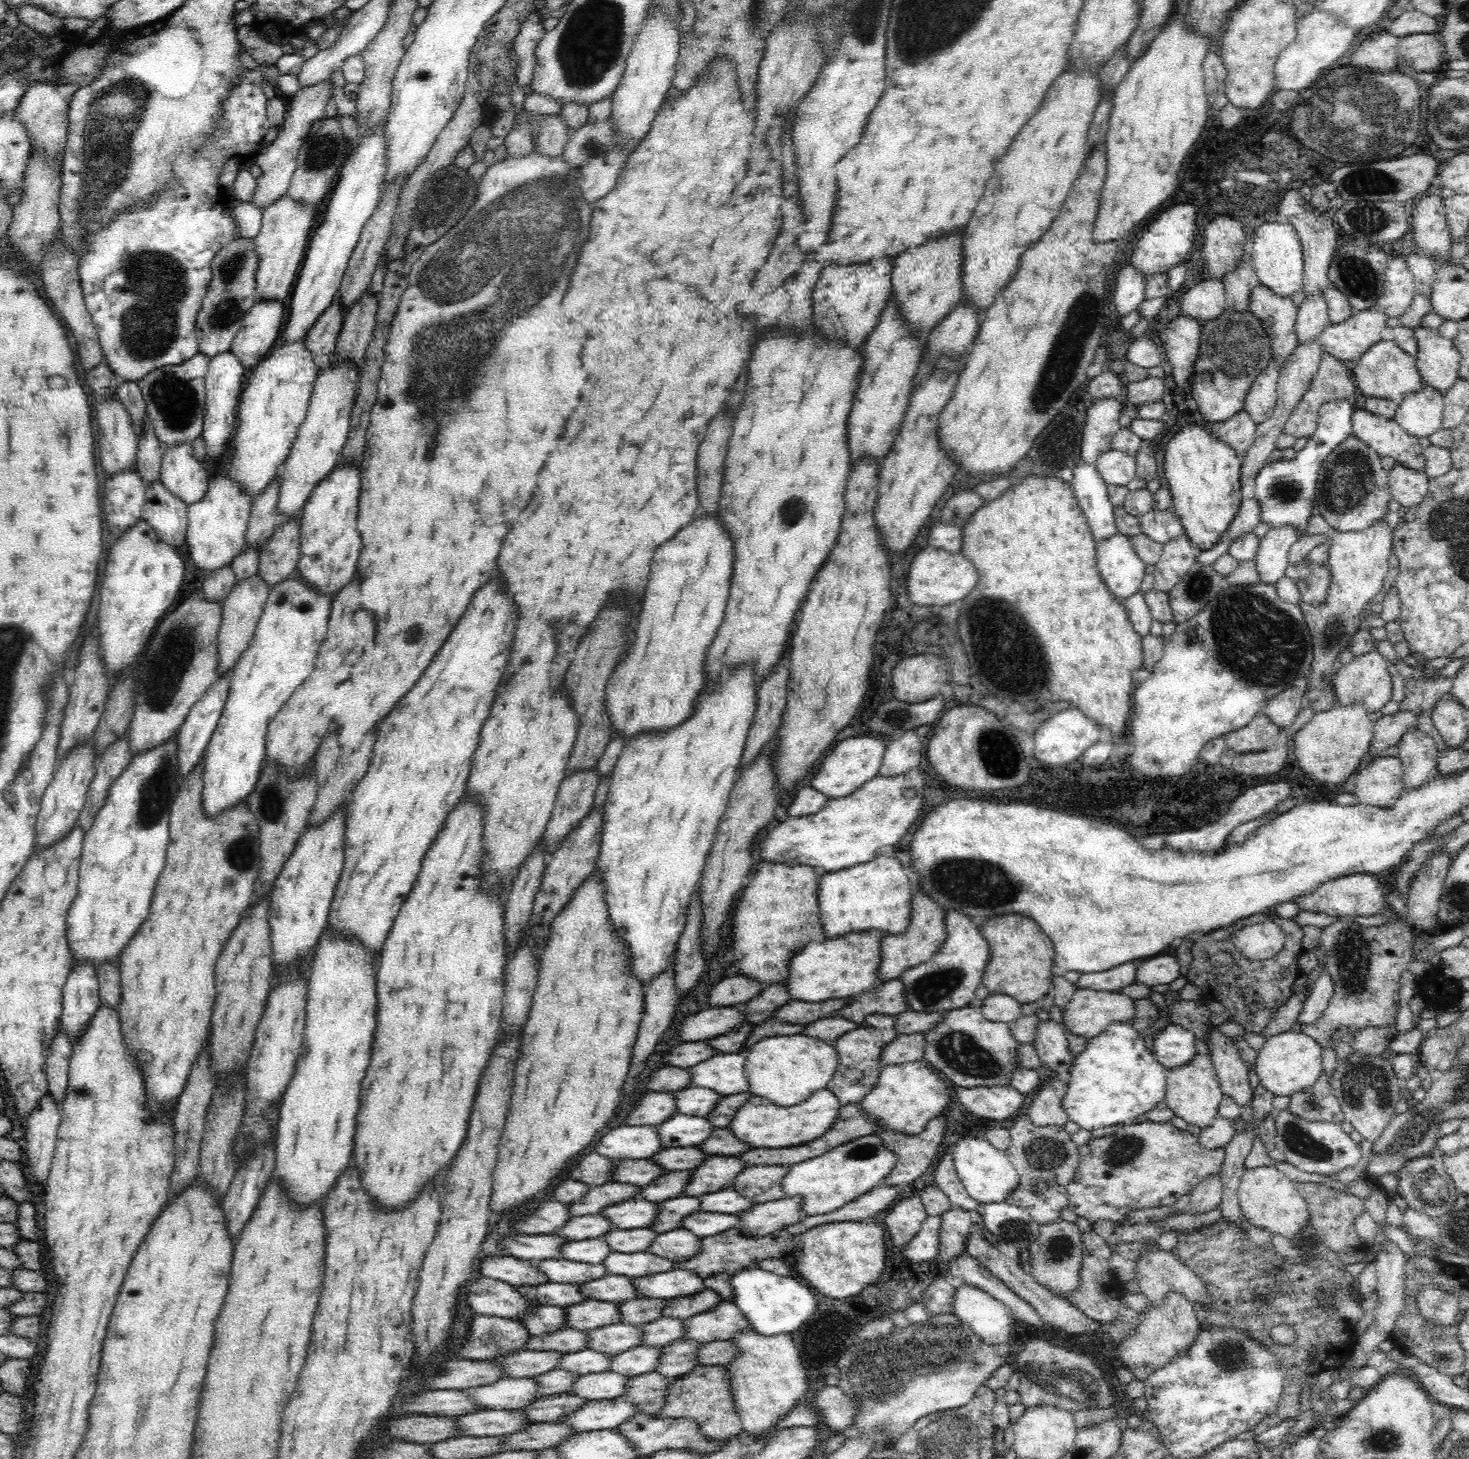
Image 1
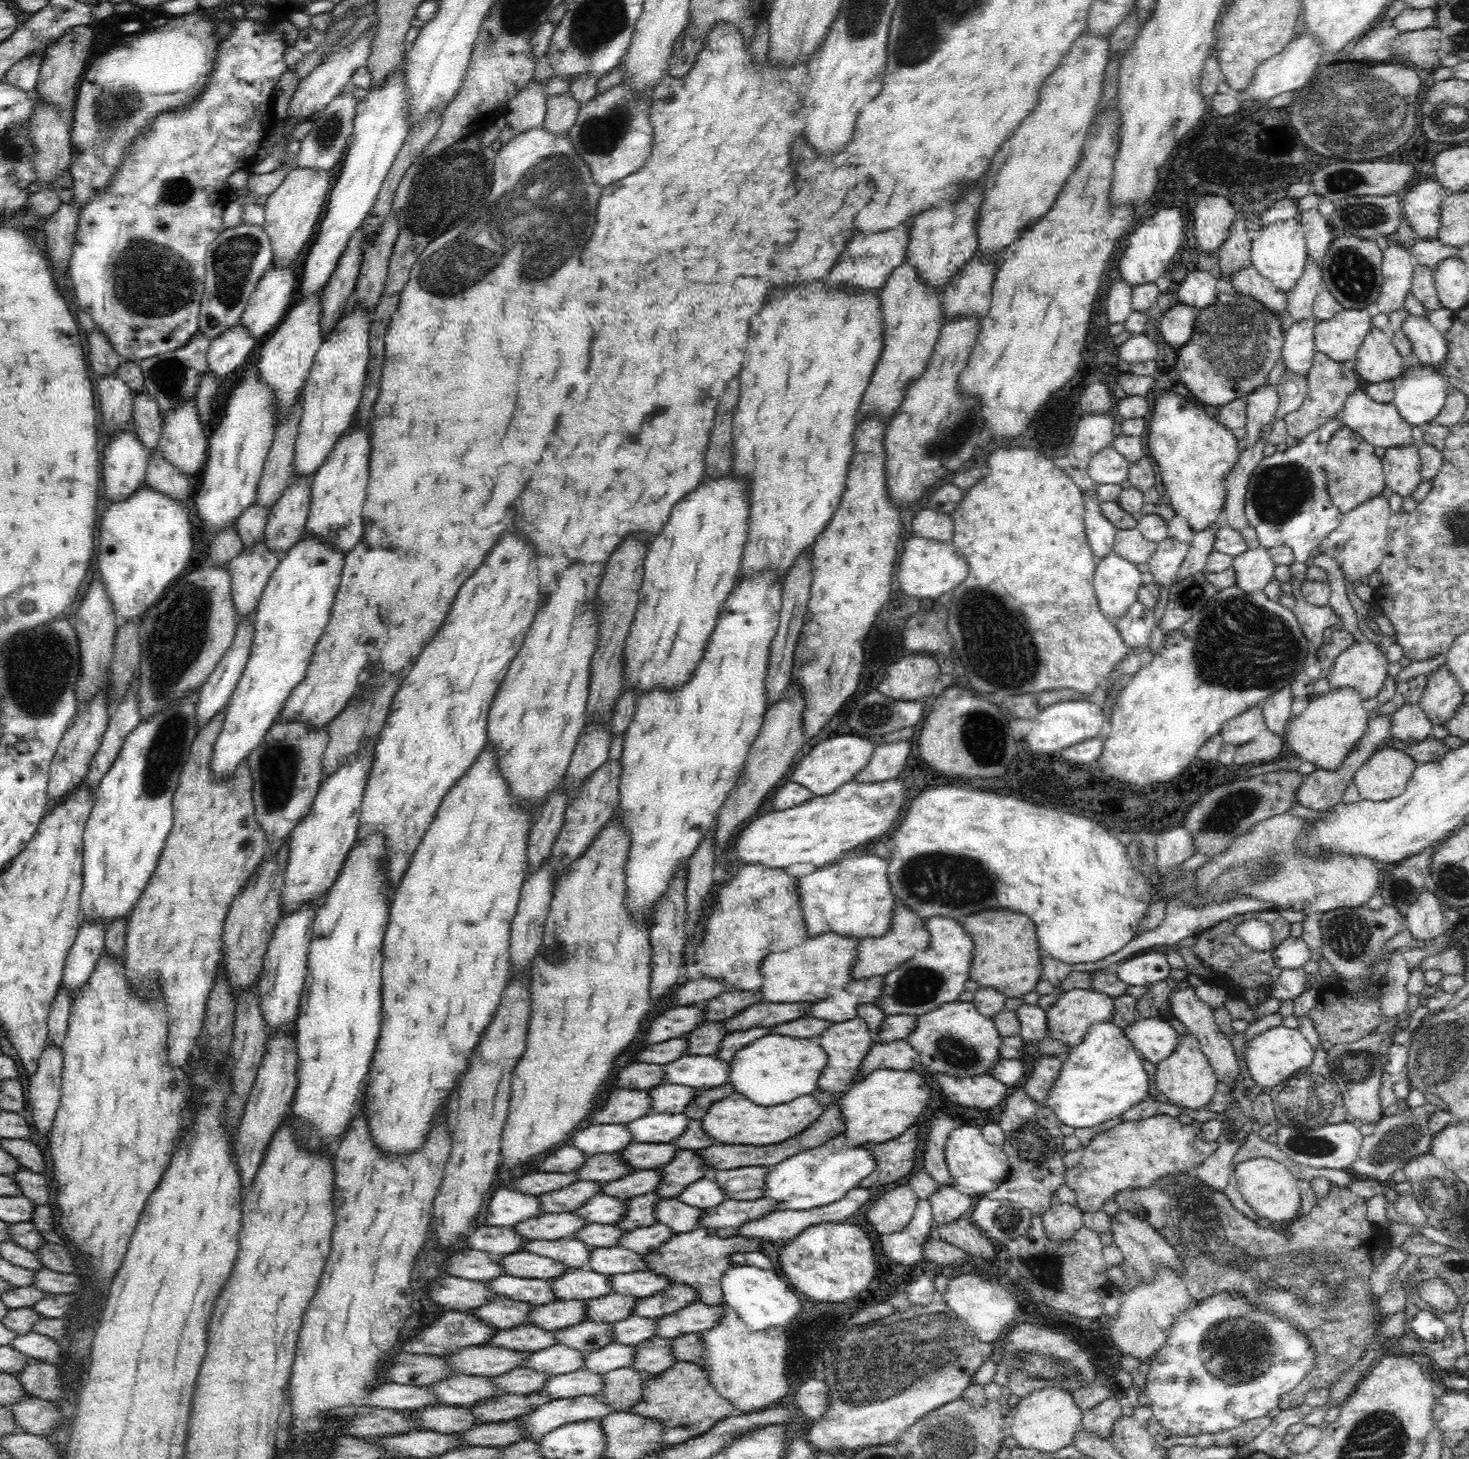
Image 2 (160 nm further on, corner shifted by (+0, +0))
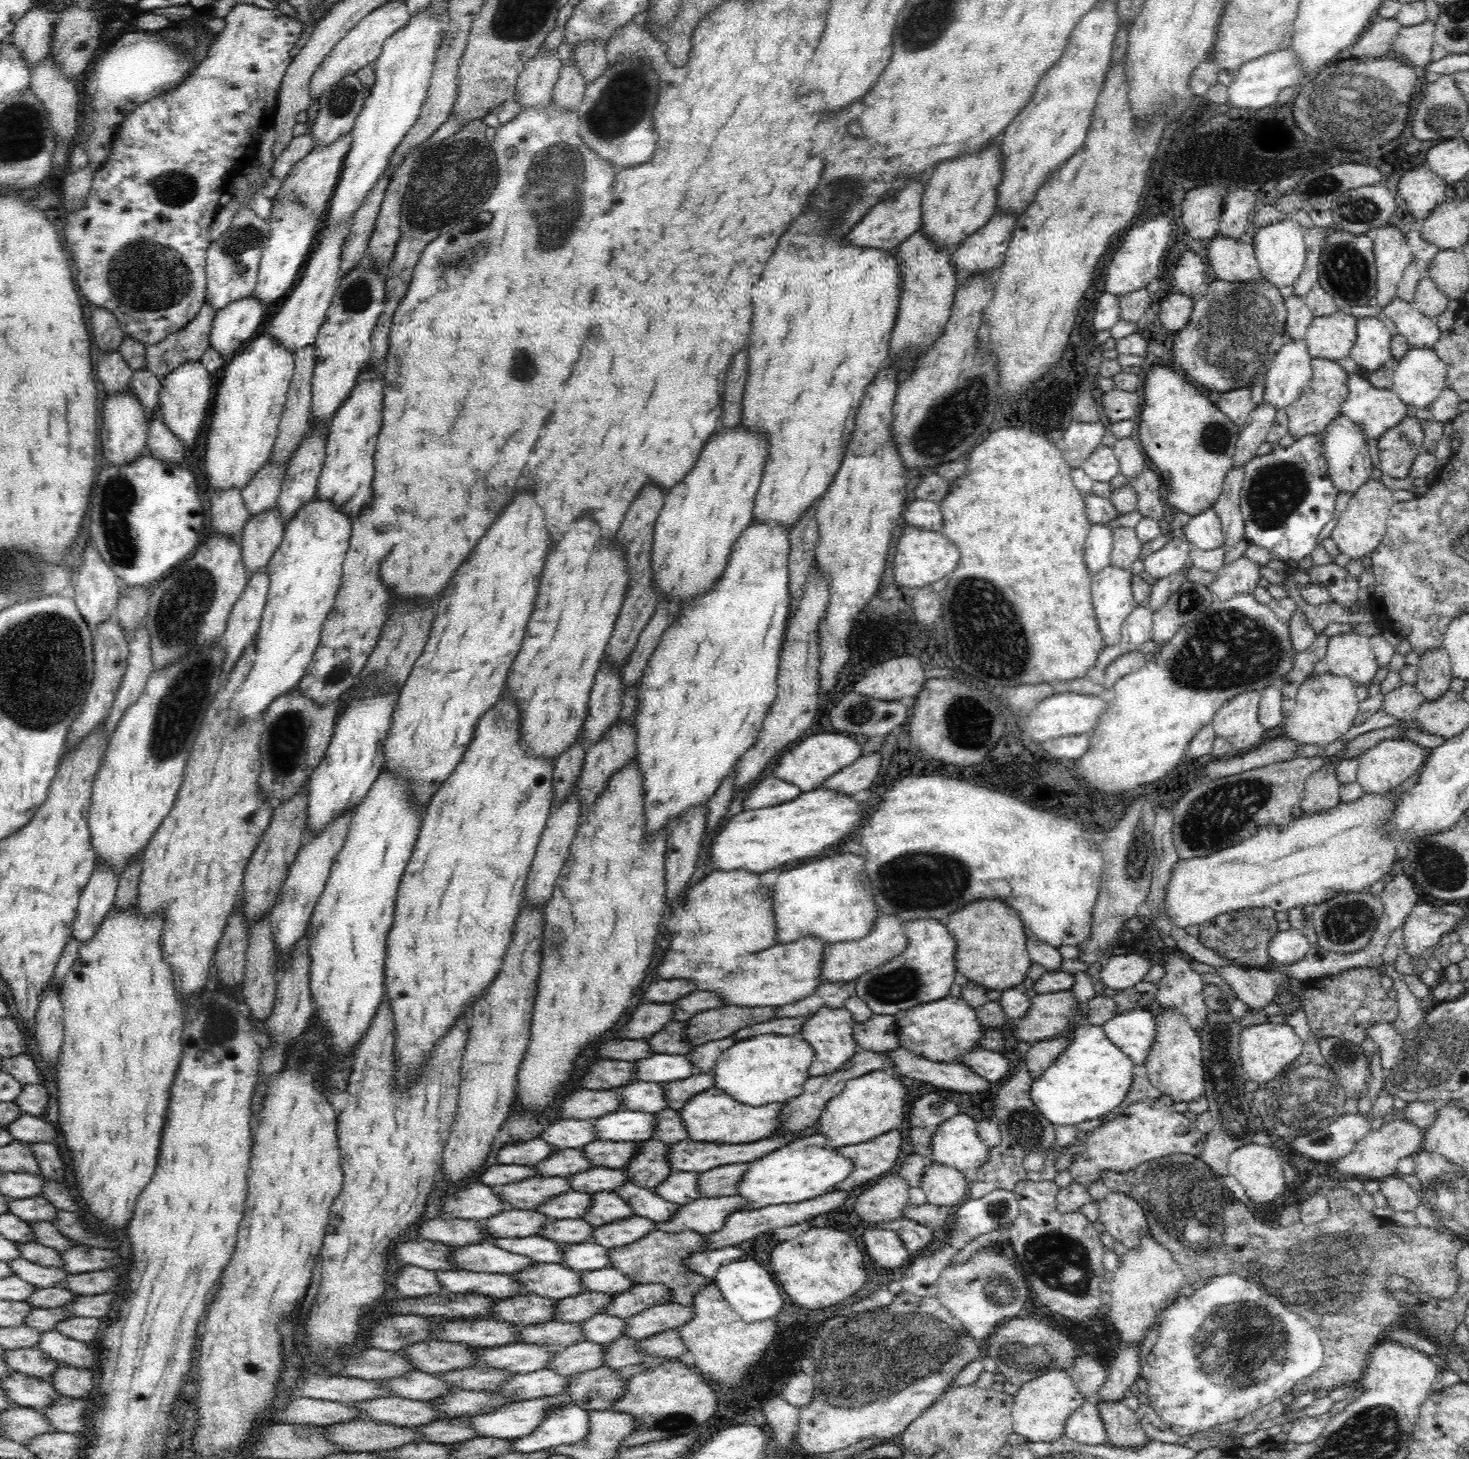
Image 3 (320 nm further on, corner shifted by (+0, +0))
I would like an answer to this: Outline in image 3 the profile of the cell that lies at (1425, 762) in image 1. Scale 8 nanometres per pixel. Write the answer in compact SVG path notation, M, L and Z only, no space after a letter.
M1404 681L1384 695L1383 709L1399 720L1413 721L1415 710L1425 701L1424 695L1420 694L1415 684Z

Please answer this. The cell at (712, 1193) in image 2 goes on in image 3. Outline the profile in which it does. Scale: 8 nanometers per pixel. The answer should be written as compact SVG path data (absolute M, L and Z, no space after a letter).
M674 1171L653 1191L668 1202L683 1205L700 1197L697 1180L698 1172Z

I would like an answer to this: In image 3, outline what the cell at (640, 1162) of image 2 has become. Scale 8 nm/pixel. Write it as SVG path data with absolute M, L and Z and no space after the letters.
M596 1139L586 1143L581 1152L594 1167L624 1168L637 1151L637 1142Z

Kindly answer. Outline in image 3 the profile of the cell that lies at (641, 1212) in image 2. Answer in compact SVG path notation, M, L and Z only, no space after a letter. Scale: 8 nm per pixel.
M595 1192L591 1194L589 1211L582 1216L592 1226L610 1224L622 1218L636 1215L630 1205L613 1192Z

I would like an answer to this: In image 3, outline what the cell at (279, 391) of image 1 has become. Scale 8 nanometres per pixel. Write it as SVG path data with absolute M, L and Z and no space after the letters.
M350 215L342 222L336 223L327 229L324 228L318 248L312 252L308 262L306 262L302 278L298 280L294 290L287 294L280 310L272 316L269 322L268 332L283 348L290 350L293 354L300 352L304 346L312 345L316 342L318 329L324 322L325 314L339 285L338 276L342 246L346 242L348 234L350 234L352 220L353 216Z

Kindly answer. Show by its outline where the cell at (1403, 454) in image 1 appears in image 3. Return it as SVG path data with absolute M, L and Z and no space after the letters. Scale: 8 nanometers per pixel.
M1348 374L1347 378L1348 394L1340 408L1340 415L1348 418L1356 425L1360 425L1367 438L1377 438L1390 427L1402 422L1406 418L1407 406L1399 398L1399 394L1394 390L1381 390L1375 388L1366 378L1358 374Z

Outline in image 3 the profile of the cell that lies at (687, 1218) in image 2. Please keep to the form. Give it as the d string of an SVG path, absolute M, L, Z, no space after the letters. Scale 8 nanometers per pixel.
M630 1181L615 1188L613 1193L625 1200L636 1215L654 1222L667 1221L679 1207L679 1204L668 1202L654 1191L636 1186Z

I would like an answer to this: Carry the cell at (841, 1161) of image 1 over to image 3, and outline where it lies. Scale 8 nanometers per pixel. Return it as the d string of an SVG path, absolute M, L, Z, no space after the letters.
M820 1133L800 1137L749 1162L737 1184L737 1194L745 1198L743 1208L756 1210L775 1204L801 1203L832 1191L836 1183L842 1182L852 1172L853 1162L833 1149L818 1148L816 1144L822 1144L818 1140Z

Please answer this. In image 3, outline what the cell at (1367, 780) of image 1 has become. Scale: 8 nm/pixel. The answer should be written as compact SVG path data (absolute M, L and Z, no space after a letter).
M1384 739L1359 755L1357 781L1366 793L1383 793L1400 786L1424 761L1424 748L1410 739Z

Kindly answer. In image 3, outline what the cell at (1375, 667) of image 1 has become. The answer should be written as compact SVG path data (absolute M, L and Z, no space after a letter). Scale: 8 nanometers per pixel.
M1353 630L1329 638L1325 659L1330 673L1350 677L1355 684L1367 688L1380 669L1376 665L1369 637Z

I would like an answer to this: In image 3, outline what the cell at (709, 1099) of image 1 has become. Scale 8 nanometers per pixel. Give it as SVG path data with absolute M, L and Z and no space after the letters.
M634 1081L615 1091L620 1095L624 1109L654 1114L668 1108L661 1083Z

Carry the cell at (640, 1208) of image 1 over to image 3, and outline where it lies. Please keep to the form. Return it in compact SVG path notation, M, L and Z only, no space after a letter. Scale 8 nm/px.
M567 1190L558 1196L553 1196L548 1202L539 1204L535 1210L554 1219L582 1219L589 1211L591 1195L575 1190Z

